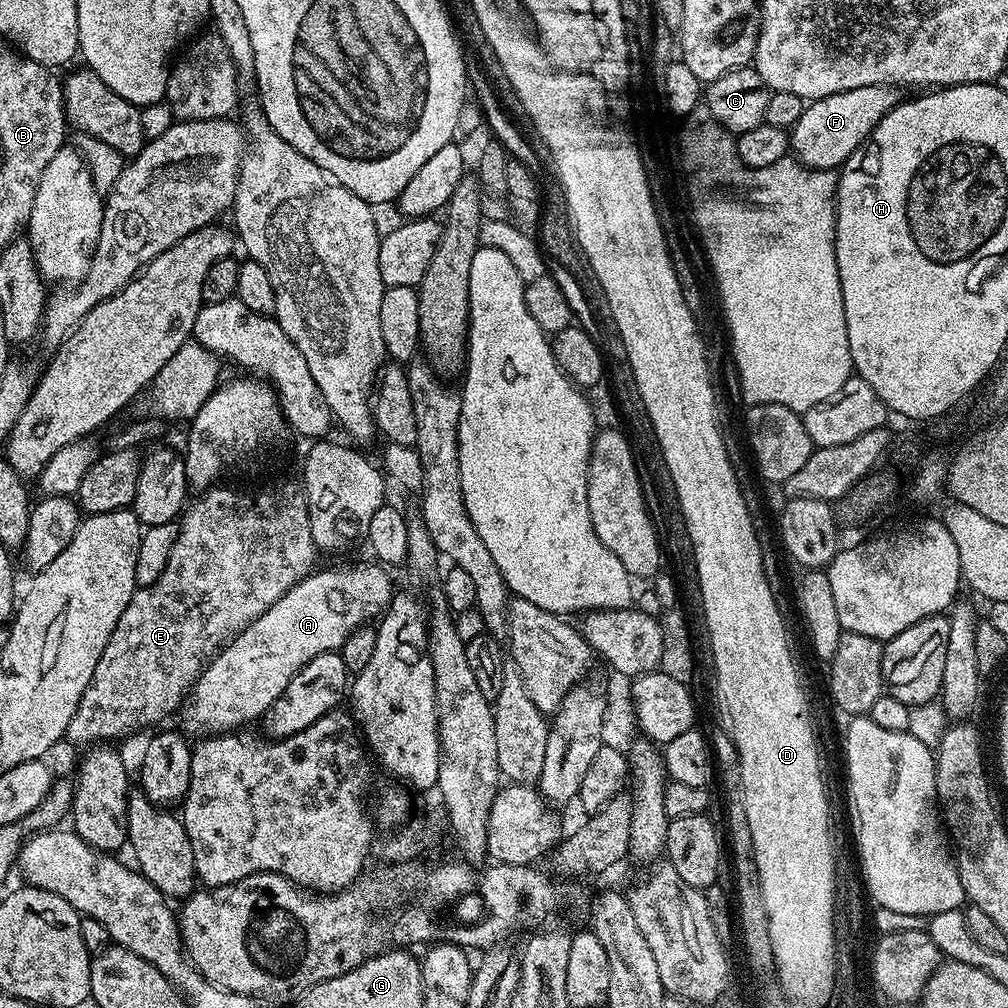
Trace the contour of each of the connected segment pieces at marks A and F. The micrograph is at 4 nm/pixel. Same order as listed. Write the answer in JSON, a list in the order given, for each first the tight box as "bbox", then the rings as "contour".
[{"bbox":[178,563,394,738],"contour":[[[371,563],[356,564],[353,568],[328,568],[325,572],[313,571],[286,594],[282,594],[282,598],[278,598],[278,602],[274,602],[274,606],[270,606],[266,614],[250,622],[246,630],[239,632],[205,665],[204,671],[179,709],[178,717],[180,716],[185,728],[183,731],[189,737],[207,738],[236,732],[251,720],[259,721],[270,710],[270,706],[274,706],[278,694],[282,694],[282,690],[290,686],[290,678],[294,678],[294,674],[298,674],[298,670],[302,670],[306,662],[318,658],[318,654],[339,650],[357,628],[365,627],[383,616],[392,602],[394,587],[392,588],[392,580],[388,577],[389,569],[379,563]]]},{"bbox":[790,86,901,172],"contour":[[[860,86],[858,90],[846,90],[842,94],[830,94],[821,100],[813,100],[805,107],[804,113],[790,129],[790,152],[805,168],[817,168],[831,172],[848,161],[850,154],[861,148],[869,134],[886,118],[891,108],[901,103],[901,89],[890,86]]]}]

